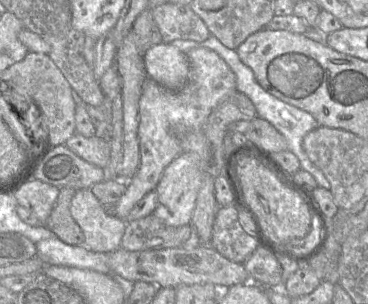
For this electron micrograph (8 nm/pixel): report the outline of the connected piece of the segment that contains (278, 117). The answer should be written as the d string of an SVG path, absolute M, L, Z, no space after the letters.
M210 36L202 42L195 42L192 40L174 40L171 45L175 46L184 53L187 53L193 48L204 47L211 49L216 52L228 65L231 71L236 77L237 91L245 94L253 102L257 116L259 118L267 120L271 123L287 140L288 150L294 153L300 161L301 169L309 172L317 181L320 187L323 187L327 190L330 190L331 185L328 179L325 177L323 172L310 160L308 155L303 149L303 138L304 136L319 127L316 119L308 112L297 108L296 106L290 105L272 94L268 93L256 80L253 71L251 68L246 66L239 58L236 50L229 49L224 46L220 40L214 36Z

